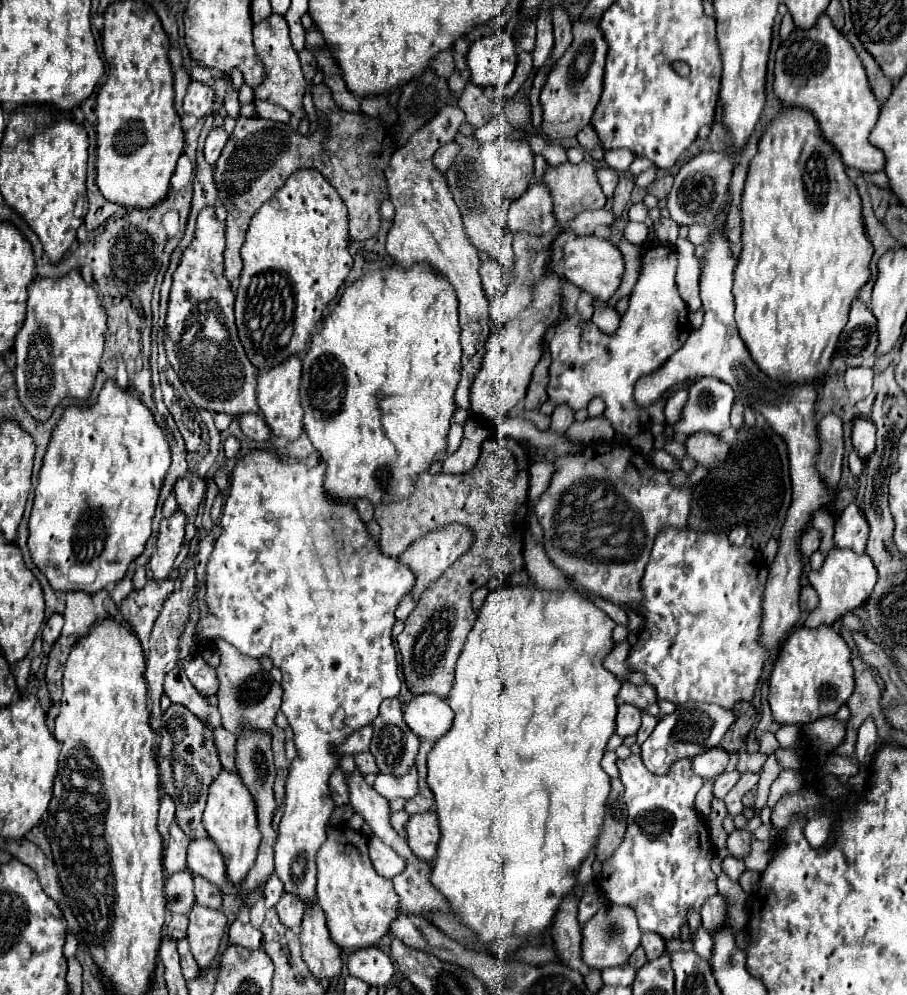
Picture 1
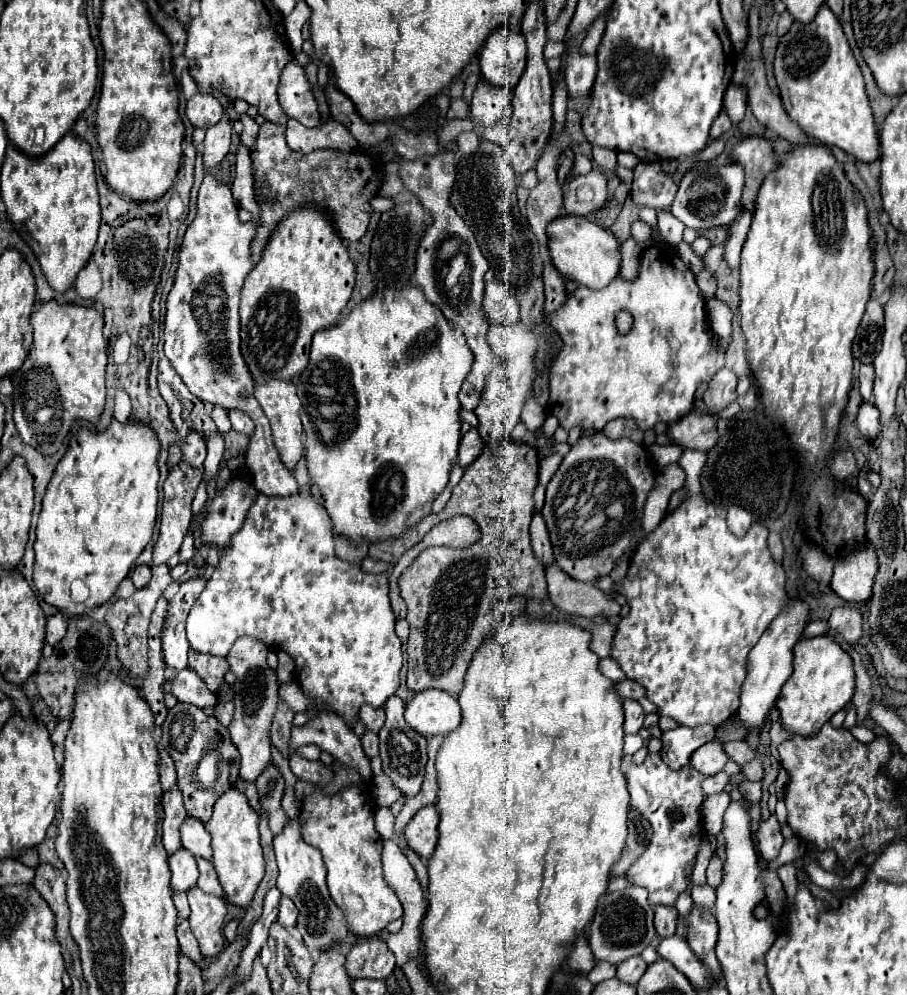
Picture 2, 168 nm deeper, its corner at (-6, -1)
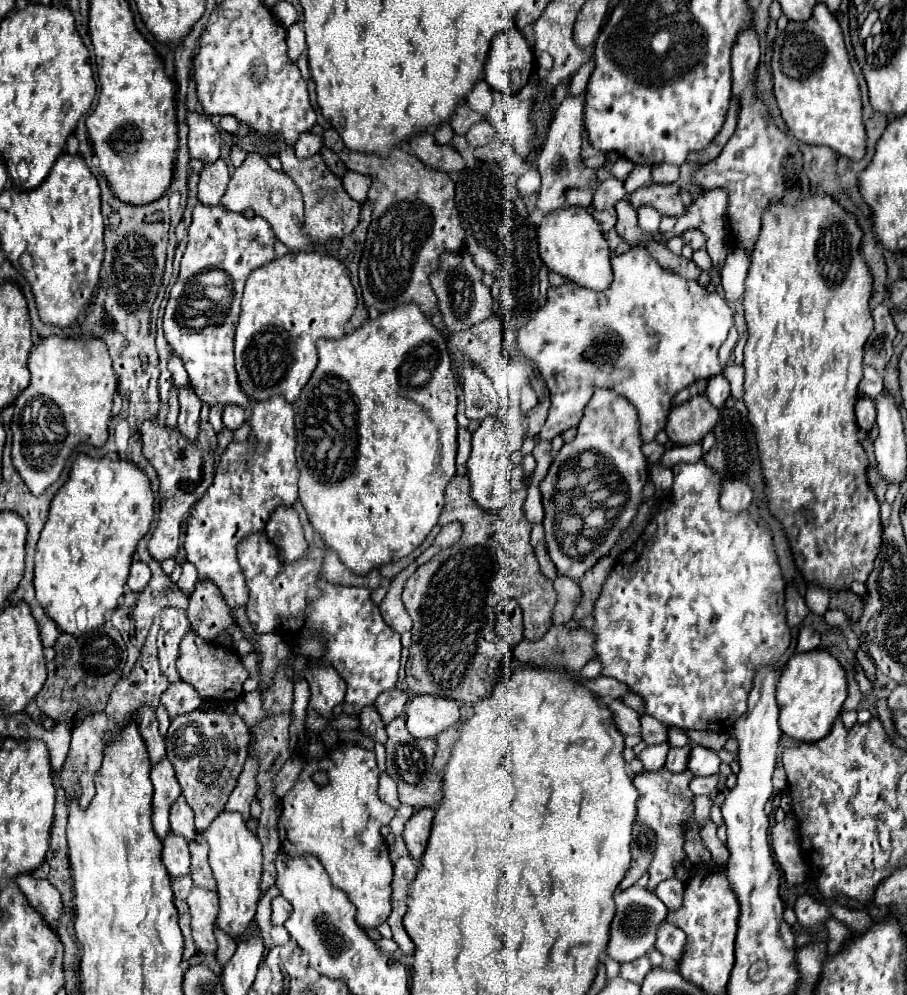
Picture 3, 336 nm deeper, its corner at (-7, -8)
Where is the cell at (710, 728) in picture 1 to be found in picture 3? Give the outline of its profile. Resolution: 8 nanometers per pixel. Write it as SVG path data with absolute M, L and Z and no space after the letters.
M690 744L684 748L670 748L668 760L666 760L666 770L686 770L688 752L690 752Z

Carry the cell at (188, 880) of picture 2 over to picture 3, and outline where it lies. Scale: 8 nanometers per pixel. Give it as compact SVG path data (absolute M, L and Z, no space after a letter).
M168 832L166 838L162 838L160 856L172 878L188 874L188 864L190 864L188 842L182 836L178 836L176 832Z

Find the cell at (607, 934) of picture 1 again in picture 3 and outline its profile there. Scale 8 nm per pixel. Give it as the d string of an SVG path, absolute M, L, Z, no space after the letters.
M632 886L628 890L616 892L614 896L616 900L616 916L612 922L612 934L610 934L610 944L606 954L612 956L614 960L622 962L632 962L644 954L648 954L654 948L656 942L656 926L666 920L668 908L664 906L664 902L650 890L640 888L640 886Z

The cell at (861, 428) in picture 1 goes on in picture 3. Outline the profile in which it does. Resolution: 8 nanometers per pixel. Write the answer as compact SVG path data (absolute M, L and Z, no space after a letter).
M860 396L856 402L856 418L858 418L858 426L866 432L870 432L870 428L876 422L876 404L872 398Z

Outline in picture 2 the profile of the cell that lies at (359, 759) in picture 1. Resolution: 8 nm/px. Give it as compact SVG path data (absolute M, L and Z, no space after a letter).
M365 733L365 735L361 737L361 745L363 745L363 751L365 751L365 755L367 755L369 759L373 759L373 757L379 755L379 741L377 741L377 735Z

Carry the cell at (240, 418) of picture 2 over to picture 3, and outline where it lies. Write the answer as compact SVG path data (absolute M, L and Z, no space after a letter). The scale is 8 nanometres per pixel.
M234 404L224 406L222 422L224 422L224 426L226 426L226 428L236 430L238 426L242 426L242 424L244 424L244 420L246 420L246 416L244 416L244 408L242 408L242 406L234 406Z

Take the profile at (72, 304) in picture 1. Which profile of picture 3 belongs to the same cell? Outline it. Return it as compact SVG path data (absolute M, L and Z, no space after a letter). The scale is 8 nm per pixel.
M50 336L40 340L28 358L28 368L32 374L30 386L14 402L12 418L12 462L24 484L34 496L40 496L52 482L56 482L64 470L68 456L80 444L104 446L108 440L108 424L112 418L114 394L118 388L118 378L112 368L112 360L104 342L96 338L68 340L60 336Z

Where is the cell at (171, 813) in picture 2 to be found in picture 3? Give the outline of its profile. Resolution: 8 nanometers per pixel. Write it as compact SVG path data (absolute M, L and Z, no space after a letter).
M164 758L158 764L152 764L152 784L154 784L154 798L152 798L152 826L154 832L158 834L158 838L164 838L166 832L170 830L168 824L168 812L172 806L172 800L176 800L176 796L180 796L180 784L174 776L174 768L168 762L168 758Z

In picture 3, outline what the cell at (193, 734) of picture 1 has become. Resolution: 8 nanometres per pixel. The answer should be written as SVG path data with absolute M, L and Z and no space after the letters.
M194 710L190 714L176 716L170 722L164 742L166 756L176 770L182 794L196 814L194 828L198 834L202 834L224 810L224 804L236 786L248 758L250 730L236 712L226 714L224 710Z

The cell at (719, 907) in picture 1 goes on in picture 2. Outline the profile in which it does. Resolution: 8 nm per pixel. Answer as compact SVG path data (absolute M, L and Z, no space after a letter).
M713 855L711 861L709 861L709 867L707 867L707 883L713 889L717 889L719 883L721 883L721 871L723 871L723 863L721 863L721 859L717 855Z

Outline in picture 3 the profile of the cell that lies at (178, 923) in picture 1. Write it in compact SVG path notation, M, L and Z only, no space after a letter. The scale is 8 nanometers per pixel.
M188 874L178 876L178 878L172 878L172 890L174 890L174 894L176 894L176 896L180 896L180 898L184 898L184 900L186 900L186 896L188 896L190 888L192 888L192 878L190 878Z

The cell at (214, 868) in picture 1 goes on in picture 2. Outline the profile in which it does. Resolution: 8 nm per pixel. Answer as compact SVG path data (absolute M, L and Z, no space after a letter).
M187 817L187 821L183 823L183 829L181 829L181 841L183 841L183 847L193 857L203 857L203 859L211 861L211 835L201 821Z

